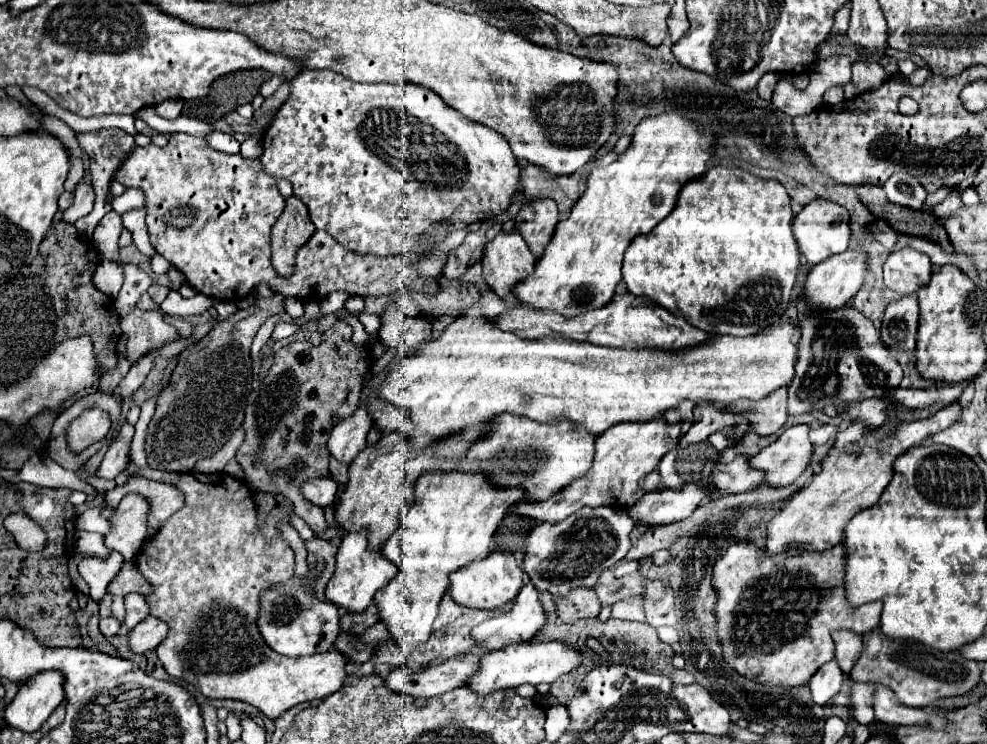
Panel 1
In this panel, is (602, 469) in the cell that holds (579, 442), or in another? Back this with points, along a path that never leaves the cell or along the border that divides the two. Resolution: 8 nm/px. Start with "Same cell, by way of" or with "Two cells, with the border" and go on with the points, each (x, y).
Two cells, with the border (526, 502), (546, 500), (551, 497), (551, 494), (558, 492), (572, 481), (584, 477), (593, 465), (597, 449), (597, 438)

